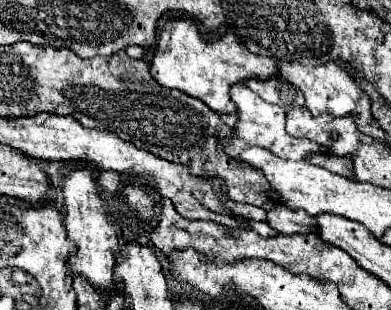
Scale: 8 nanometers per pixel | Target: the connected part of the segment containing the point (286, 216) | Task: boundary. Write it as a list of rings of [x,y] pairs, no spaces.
[[[275,205],[267,211],[267,223],[283,235],[291,233],[315,233],[315,217],[305,211],[291,211],[285,205]]]

